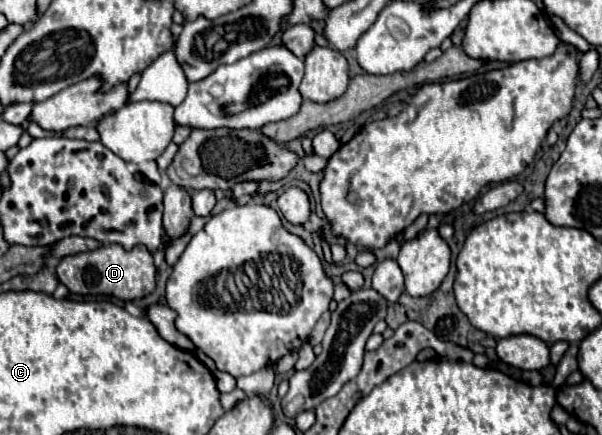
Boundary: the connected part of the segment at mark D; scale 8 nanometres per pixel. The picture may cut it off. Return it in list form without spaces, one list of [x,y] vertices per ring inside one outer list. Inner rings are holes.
[[[101,245],[99,249],[69,255],[59,261],[57,277],[59,281],[77,295],[113,295],[123,301],[135,297],[147,297],[155,289],[155,263],[153,255],[145,245],[137,245],[131,251],[121,245]]]

